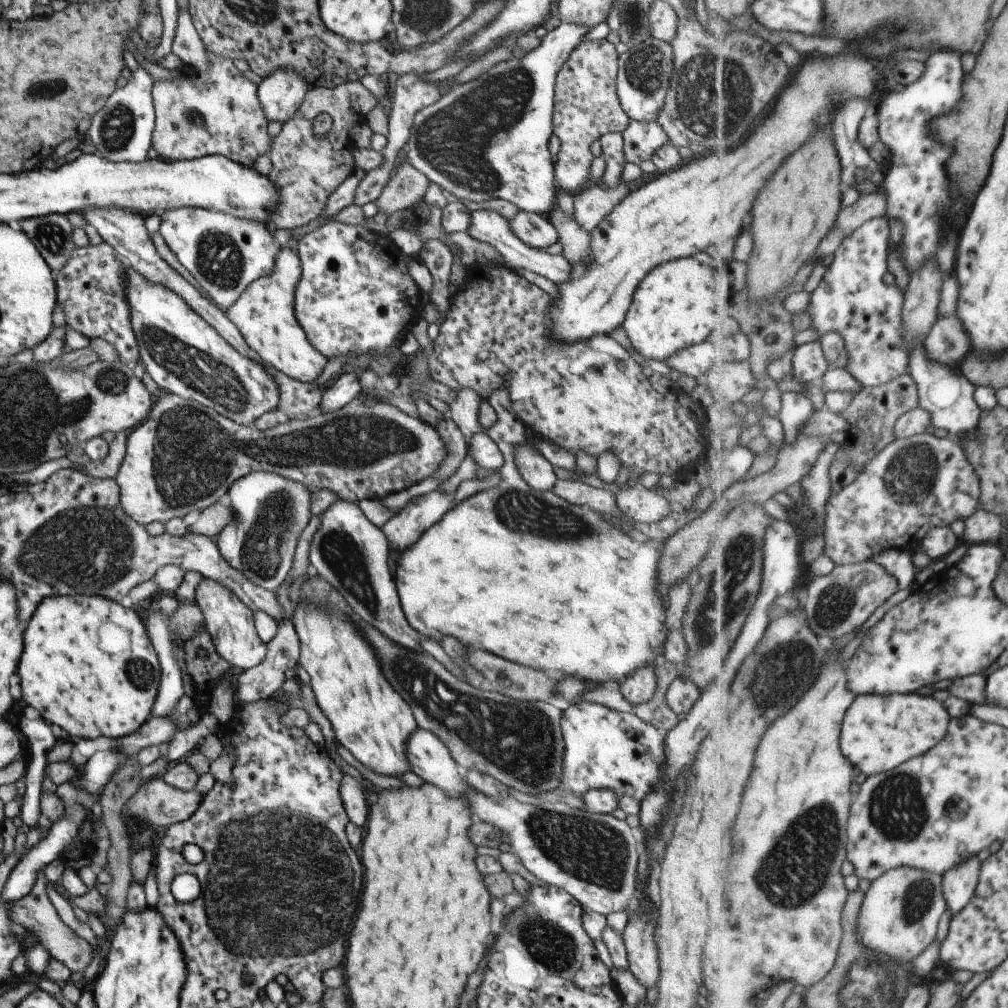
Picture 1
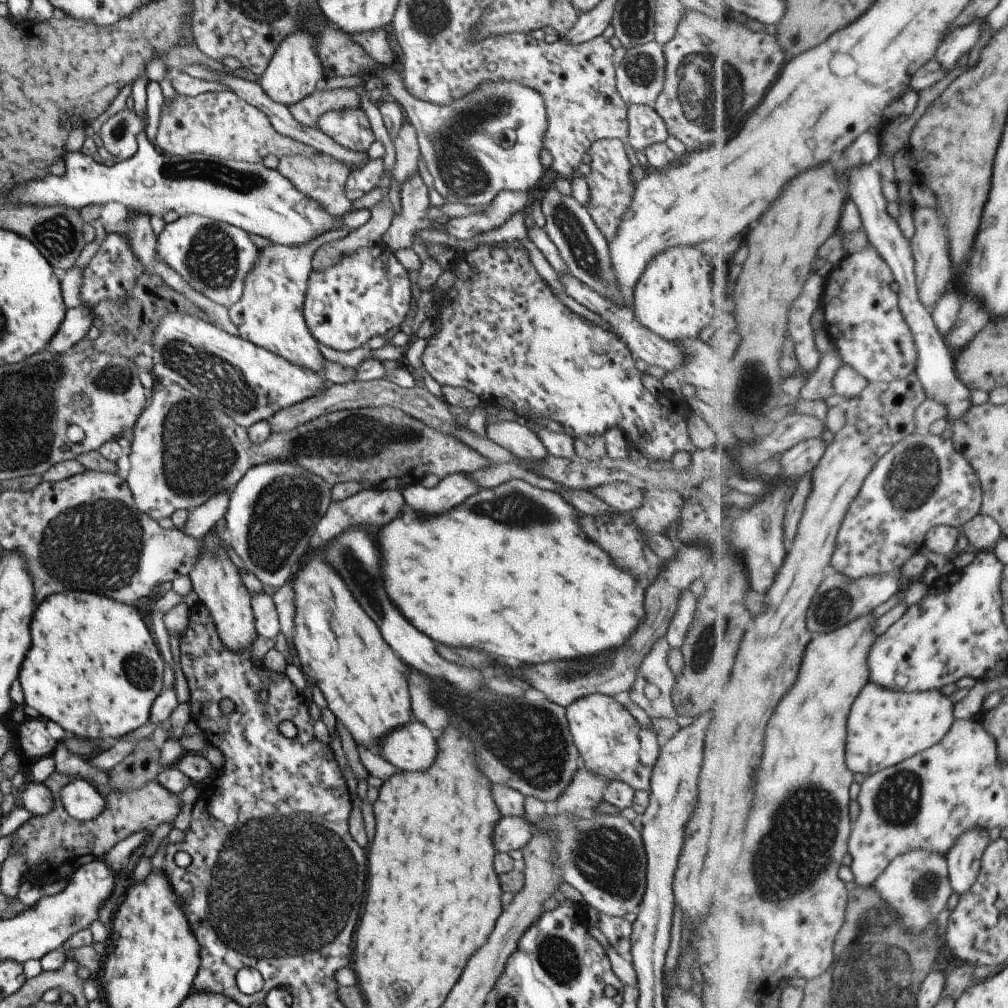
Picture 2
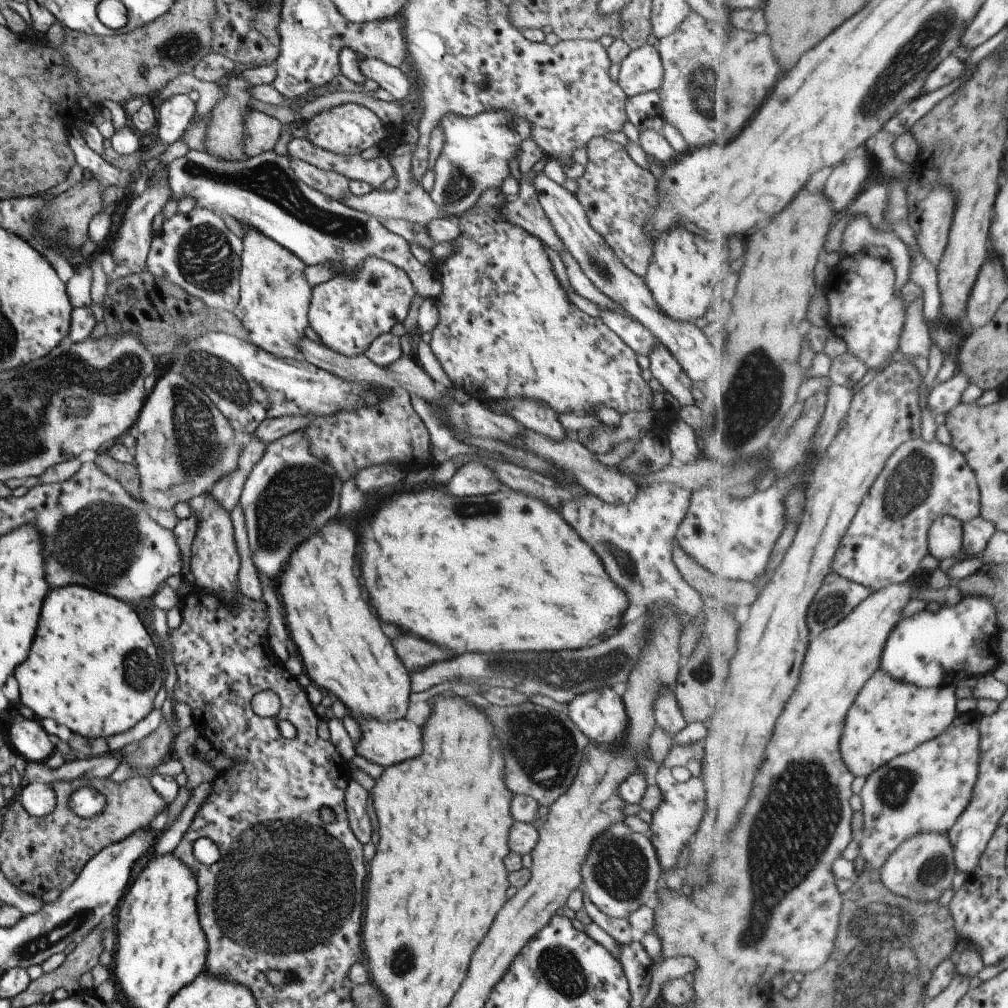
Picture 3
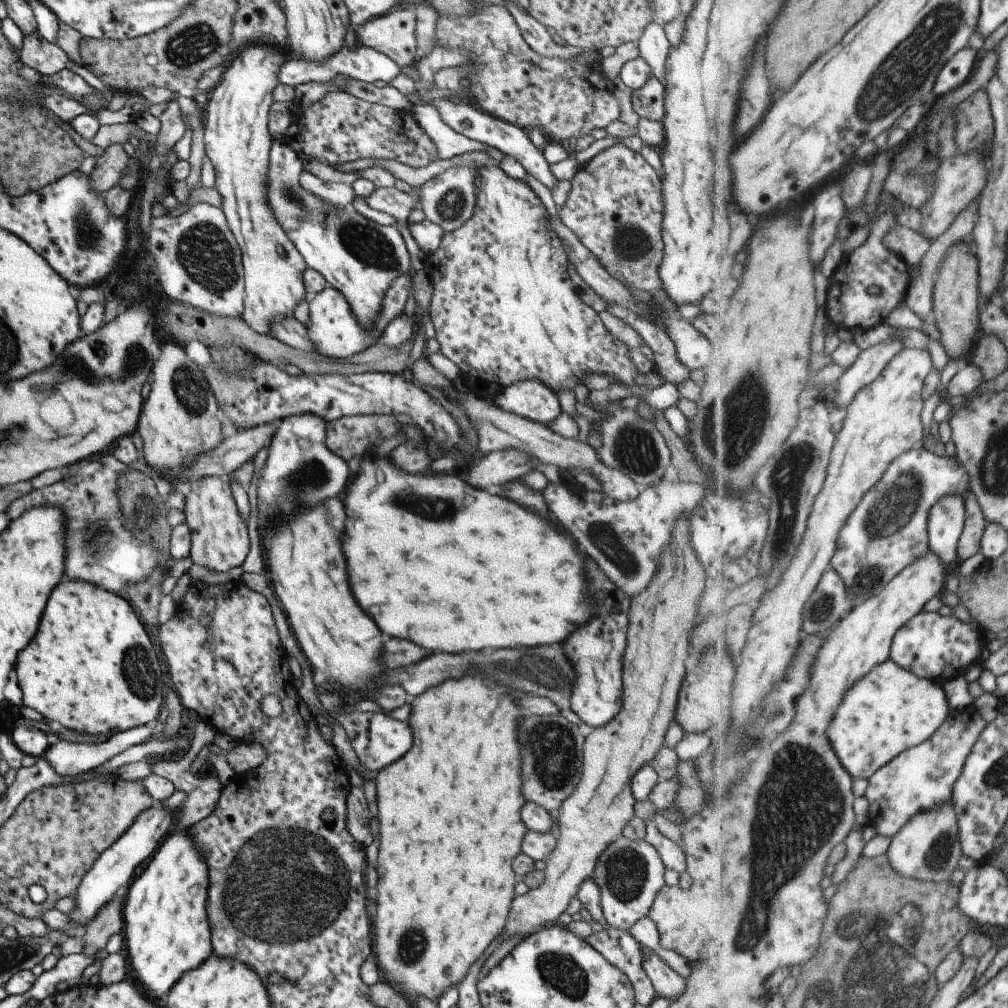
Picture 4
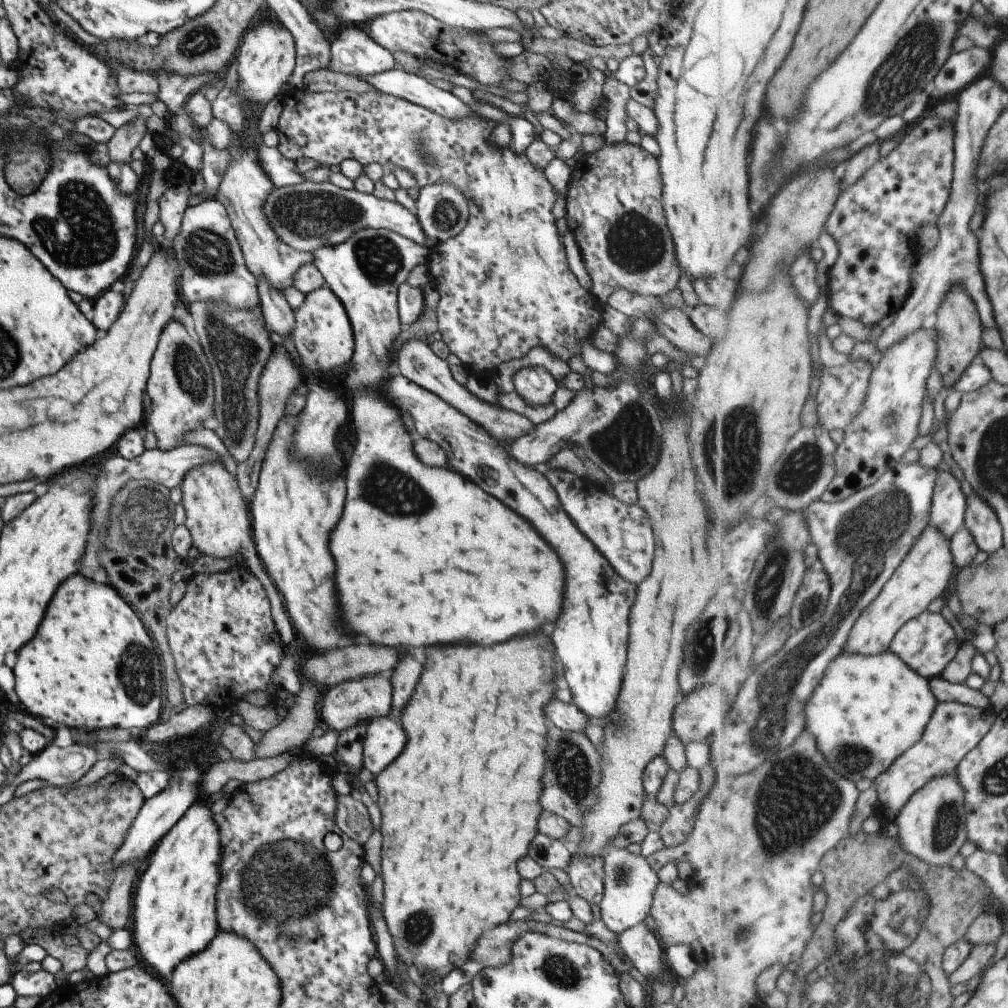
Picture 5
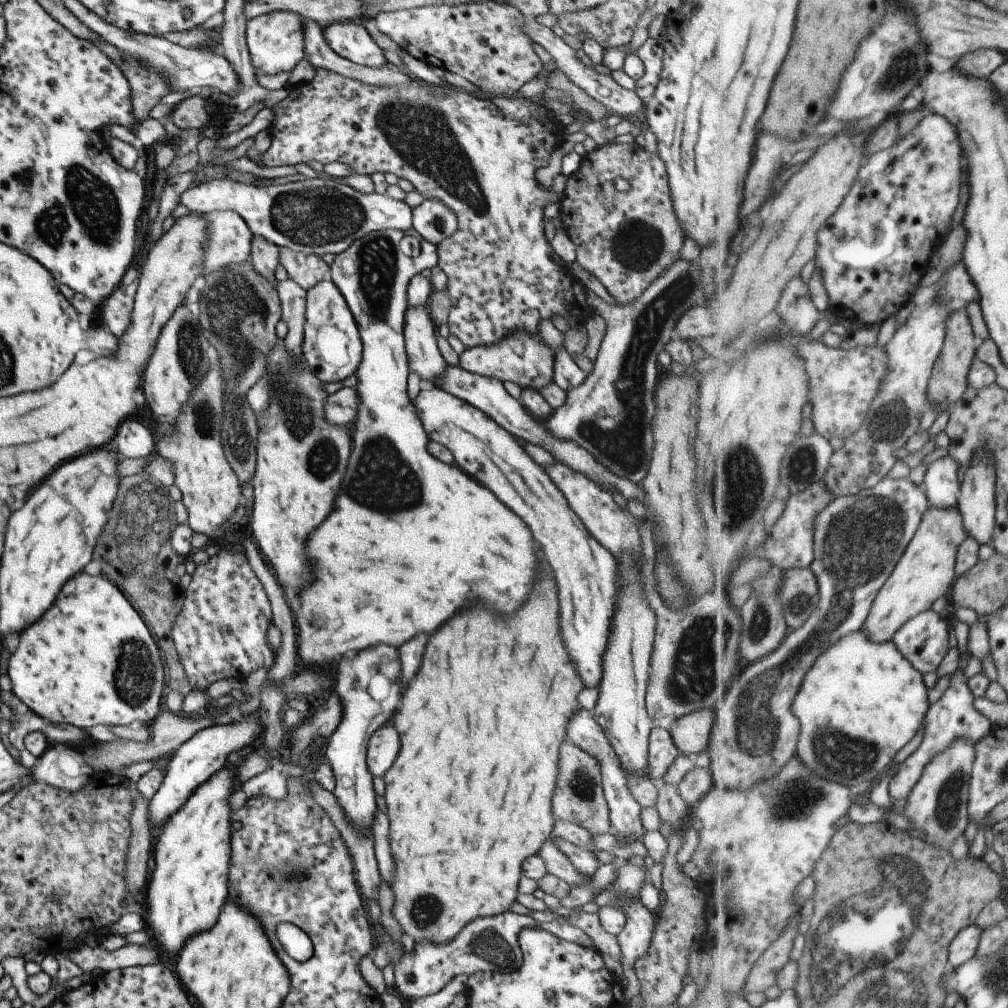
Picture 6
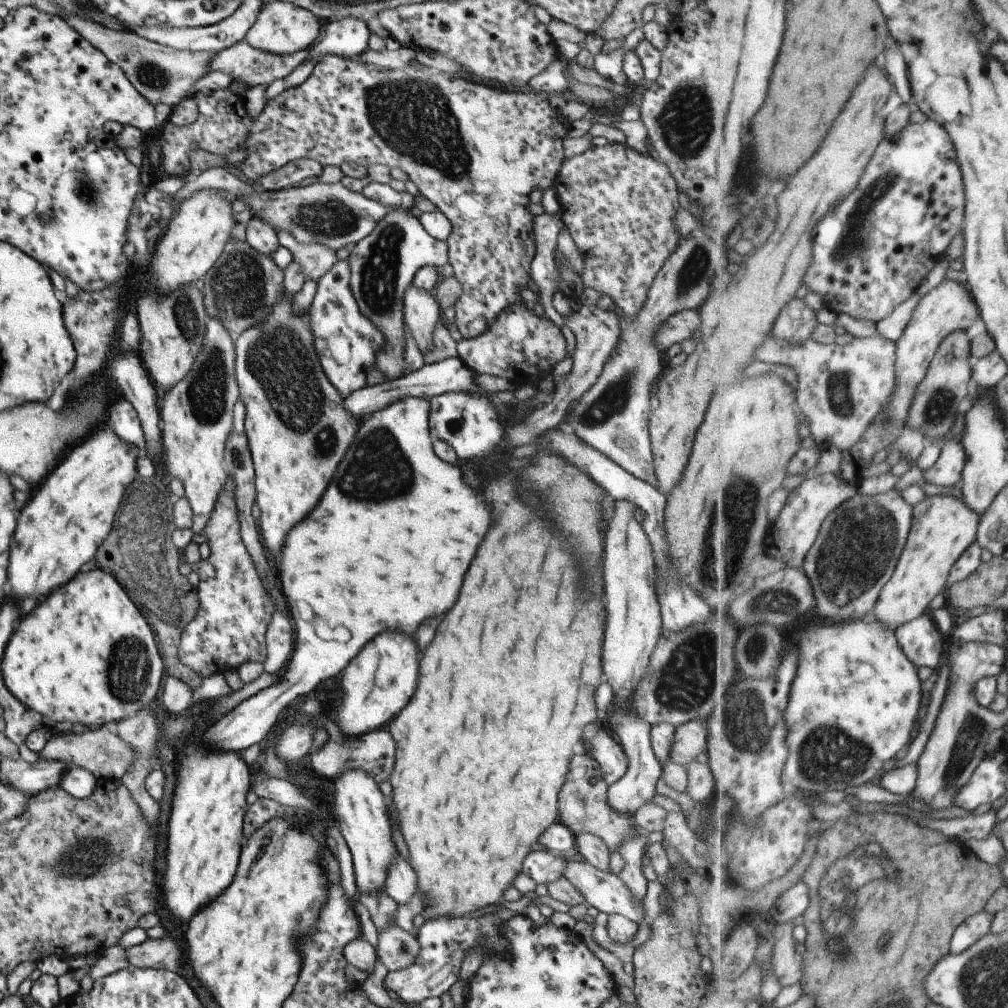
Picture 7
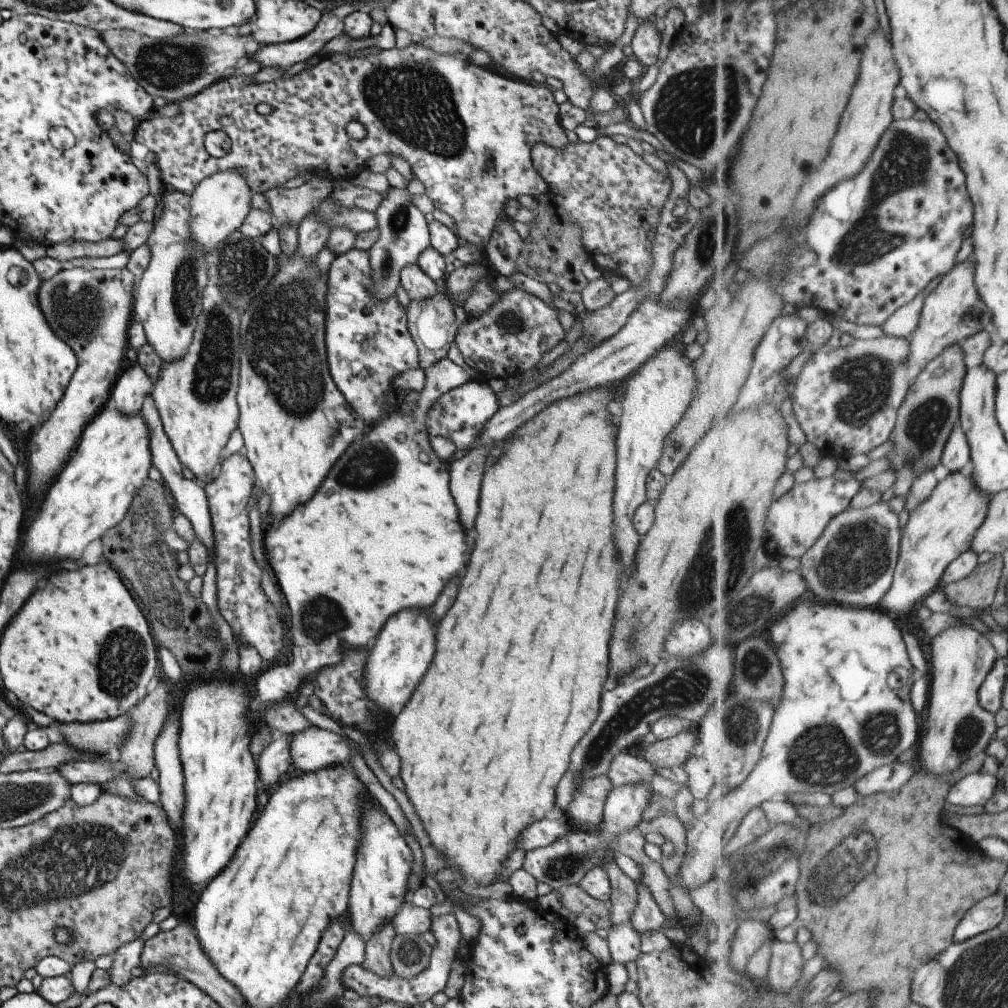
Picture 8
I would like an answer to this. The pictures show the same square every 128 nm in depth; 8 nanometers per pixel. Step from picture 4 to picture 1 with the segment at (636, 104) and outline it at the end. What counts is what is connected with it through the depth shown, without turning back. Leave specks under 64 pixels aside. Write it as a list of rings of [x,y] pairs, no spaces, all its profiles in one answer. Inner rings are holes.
[[[628,121],[622,132],[622,147],[626,162],[639,164],[647,160],[657,147],[667,143],[666,134],[657,121]]]

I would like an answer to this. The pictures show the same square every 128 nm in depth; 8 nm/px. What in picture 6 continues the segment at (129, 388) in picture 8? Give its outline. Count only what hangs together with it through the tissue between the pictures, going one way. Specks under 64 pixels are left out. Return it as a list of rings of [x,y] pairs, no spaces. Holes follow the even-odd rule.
[[[136,415],[135,418],[127,418],[119,424],[115,434],[115,446],[117,452],[125,458],[147,458],[154,454],[155,434],[151,433],[143,421]]]

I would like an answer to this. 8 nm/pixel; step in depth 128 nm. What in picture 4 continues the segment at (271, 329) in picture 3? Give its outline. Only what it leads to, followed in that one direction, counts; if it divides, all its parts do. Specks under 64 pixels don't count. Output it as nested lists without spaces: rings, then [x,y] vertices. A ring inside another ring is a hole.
[[[251,43],[250,45],[245,45],[239,52],[231,56],[229,62],[224,68],[219,82],[211,88],[211,91],[208,94],[207,103],[203,107],[202,116],[203,116],[203,142],[204,142],[204,154],[209,158],[213,168],[214,168],[214,188],[221,197],[221,207],[223,211],[227,226],[232,232],[236,243],[238,244],[240,250],[240,257],[242,260],[242,269],[244,274],[244,311],[239,317],[243,322],[248,325],[250,329],[253,329],[259,334],[268,334],[269,323],[274,321],[275,317],[291,317],[292,310],[295,308],[300,300],[305,300],[306,294],[303,283],[302,283],[302,272],[306,269],[306,264],[304,263],[303,257],[299,254],[299,251],[295,248],[295,245],[287,238],[287,235],[283,232],[281,226],[276,221],[274,214],[272,213],[272,208],[270,207],[270,202],[267,200],[267,185],[268,185],[268,152],[270,151],[270,144],[273,139],[269,132],[267,131],[267,122],[270,120],[269,115],[269,106],[271,106],[271,94],[273,94],[273,88],[278,84],[278,72],[281,68],[281,65],[287,60],[289,56],[285,51],[285,48],[275,48],[275,46],[269,46],[265,43]]]

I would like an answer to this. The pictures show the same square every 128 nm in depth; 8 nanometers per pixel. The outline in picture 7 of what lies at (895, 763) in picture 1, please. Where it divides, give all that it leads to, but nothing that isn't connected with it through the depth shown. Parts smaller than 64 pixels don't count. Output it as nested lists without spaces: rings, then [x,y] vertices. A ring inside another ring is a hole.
[[[861,619],[858,621],[847,621],[835,624],[809,624],[807,628],[801,628],[793,634],[793,640],[797,642],[801,656],[798,658],[798,669],[791,685],[788,705],[784,712],[786,724],[786,745],[788,746],[788,757],[782,770],[782,781],[791,789],[800,789],[809,793],[824,793],[829,790],[847,790],[870,782],[881,772],[887,760],[895,758],[901,748],[909,746],[917,731],[917,716],[921,710],[921,678],[917,674],[917,666],[907,656],[902,644],[898,641],[896,631],[888,627],[884,622],[876,619]]]

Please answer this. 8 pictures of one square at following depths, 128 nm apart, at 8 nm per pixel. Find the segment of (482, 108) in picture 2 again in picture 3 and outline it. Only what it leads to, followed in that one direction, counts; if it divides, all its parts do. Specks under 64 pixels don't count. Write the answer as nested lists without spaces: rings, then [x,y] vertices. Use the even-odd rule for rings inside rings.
[[[364,57],[357,61],[367,85],[379,86],[385,89],[396,100],[402,100],[409,94],[410,77],[405,77],[397,67],[391,66],[382,60]],[[487,111],[472,117],[446,115],[438,119],[445,141],[433,164],[434,181],[428,195],[449,219],[471,208],[483,190],[500,186],[509,175],[507,160],[517,159],[519,143],[530,138],[532,129],[527,119],[509,117],[504,111]]]

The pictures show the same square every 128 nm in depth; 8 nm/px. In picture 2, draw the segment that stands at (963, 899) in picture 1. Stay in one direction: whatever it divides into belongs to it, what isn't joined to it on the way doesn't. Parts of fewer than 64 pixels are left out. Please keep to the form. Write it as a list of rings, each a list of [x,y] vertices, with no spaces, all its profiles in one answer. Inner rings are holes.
[[[968,829],[948,852],[950,882],[954,891],[964,894],[978,882],[982,859],[991,844],[989,829]]]

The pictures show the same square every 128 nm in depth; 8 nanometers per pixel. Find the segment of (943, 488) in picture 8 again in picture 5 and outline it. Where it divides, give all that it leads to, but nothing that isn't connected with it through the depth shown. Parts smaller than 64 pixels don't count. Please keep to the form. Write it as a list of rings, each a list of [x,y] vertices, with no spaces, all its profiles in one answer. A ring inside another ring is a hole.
[[[929,524],[882,588],[878,597],[863,611],[854,629],[850,632],[844,651],[862,655],[876,655],[890,648],[891,641],[907,622],[927,611],[931,602],[947,592],[955,574],[955,559],[951,539],[936,526]]]

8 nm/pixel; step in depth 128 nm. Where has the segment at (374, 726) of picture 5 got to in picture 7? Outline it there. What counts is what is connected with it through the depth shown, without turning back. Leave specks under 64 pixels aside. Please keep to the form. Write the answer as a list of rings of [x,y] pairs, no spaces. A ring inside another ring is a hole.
[[[307,698],[300,708],[310,716],[313,714],[313,719],[321,718],[325,722],[323,728],[327,732],[326,741],[321,748],[308,753],[309,764],[313,768],[314,774],[333,781],[346,769],[353,768],[353,770],[363,770],[369,778],[375,780],[375,784],[381,784],[383,780],[389,778],[389,772],[393,768],[393,748],[395,746],[393,746],[393,738],[385,730],[371,730],[371,732],[355,736],[355,738],[344,737],[340,728],[337,728],[337,724],[321,712],[321,706],[315,698]]]

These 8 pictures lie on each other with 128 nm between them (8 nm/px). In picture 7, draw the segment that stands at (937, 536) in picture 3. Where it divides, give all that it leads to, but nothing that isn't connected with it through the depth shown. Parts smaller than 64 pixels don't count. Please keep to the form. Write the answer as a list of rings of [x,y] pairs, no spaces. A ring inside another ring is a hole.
[[[949,439],[941,449],[935,464],[925,473],[922,481],[935,486],[955,486],[961,484],[967,462],[964,444],[959,439]]]

